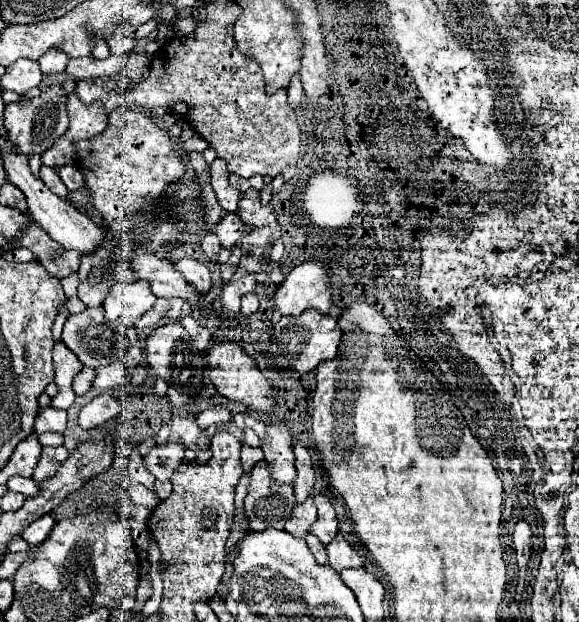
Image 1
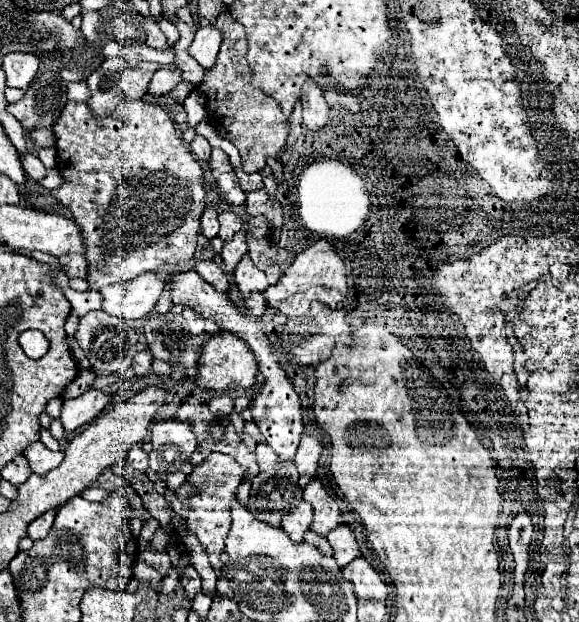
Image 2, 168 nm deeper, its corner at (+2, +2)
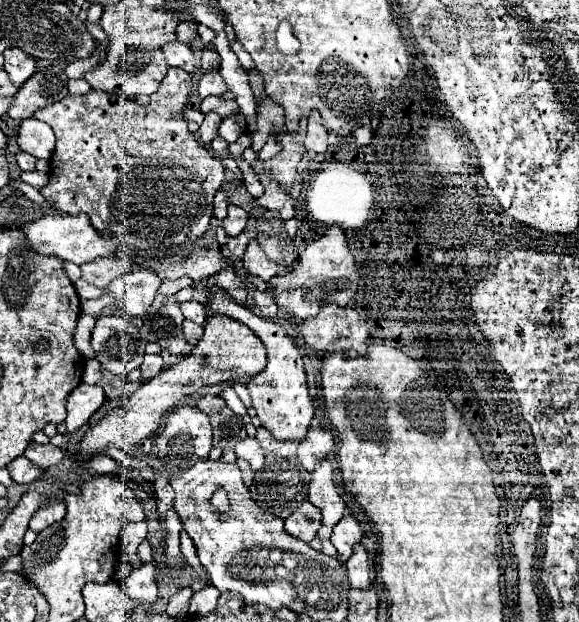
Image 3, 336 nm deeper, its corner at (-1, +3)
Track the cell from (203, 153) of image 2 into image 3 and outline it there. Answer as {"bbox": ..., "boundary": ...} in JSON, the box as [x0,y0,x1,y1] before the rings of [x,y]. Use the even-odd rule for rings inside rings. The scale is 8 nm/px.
{"bbox":[198,112,222,144],"boundary":[[[208,112],[204,122],[200,124],[200,130],[198,130],[198,136],[202,138],[204,144],[210,144],[216,136],[218,136],[218,126],[220,126],[222,118],[216,114],[216,112]]]}

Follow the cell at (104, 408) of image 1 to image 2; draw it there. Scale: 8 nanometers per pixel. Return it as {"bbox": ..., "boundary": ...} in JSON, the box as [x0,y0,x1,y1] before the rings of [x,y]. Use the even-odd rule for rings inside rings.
{"bbox":[61,389,109,431],"boundary":[[[89,389],[83,395],[63,403],[63,409],[61,409],[63,427],[67,431],[75,431],[91,423],[107,405],[109,405],[109,395],[97,389]]]}

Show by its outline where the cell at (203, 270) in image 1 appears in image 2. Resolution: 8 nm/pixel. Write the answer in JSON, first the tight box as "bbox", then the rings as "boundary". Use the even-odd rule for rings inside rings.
{"bbox":[195,261,229,293],"boundary":[[[199,261],[195,265],[195,271],[207,281],[211,283],[219,293],[225,293],[229,289],[229,281],[227,281],[227,273],[221,265],[213,263],[213,261]]]}

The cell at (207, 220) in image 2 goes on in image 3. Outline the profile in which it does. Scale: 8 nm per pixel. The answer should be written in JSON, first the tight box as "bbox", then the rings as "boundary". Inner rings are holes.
{"bbox":[214,188,228,220],"boundary":[[[220,188],[220,190],[216,192],[216,196],[214,196],[214,216],[216,216],[218,220],[224,220],[224,218],[226,218],[226,208],[228,208],[228,196],[226,196],[226,192]]]}

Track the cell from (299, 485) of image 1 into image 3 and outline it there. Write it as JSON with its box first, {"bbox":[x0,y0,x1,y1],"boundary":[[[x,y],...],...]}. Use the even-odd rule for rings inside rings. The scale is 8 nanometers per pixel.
{"bbox":[298,428,334,472],"boundary":[[[310,428],[306,438],[298,444],[298,460],[308,472],[312,472],[314,466],[332,450],[332,446],[334,446],[334,440],[330,430]]]}

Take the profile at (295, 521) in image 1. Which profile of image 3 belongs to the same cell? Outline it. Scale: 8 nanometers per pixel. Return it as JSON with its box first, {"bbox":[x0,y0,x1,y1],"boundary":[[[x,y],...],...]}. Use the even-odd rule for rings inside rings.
{"bbox":[286,500,322,542],"boundary":[[[308,500],[302,502],[286,520],[286,532],[302,542],[310,542],[322,522],[322,514],[320,510],[316,510],[316,506],[312,506]]]}

